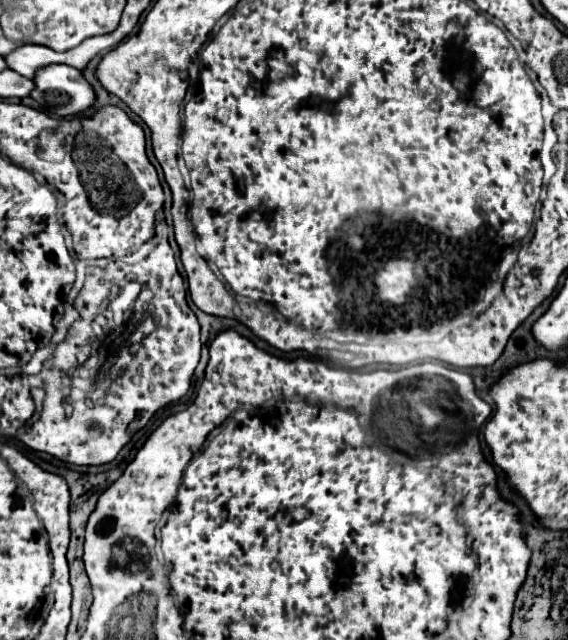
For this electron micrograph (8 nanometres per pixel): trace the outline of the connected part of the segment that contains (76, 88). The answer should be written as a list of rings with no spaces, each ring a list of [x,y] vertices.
[[[47,65],[35,73],[33,83],[35,89],[29,97],[51,115],[79,115],[95,101],[95,93],[81,71],[69,65]]]

